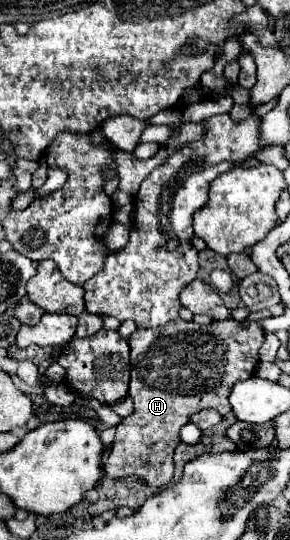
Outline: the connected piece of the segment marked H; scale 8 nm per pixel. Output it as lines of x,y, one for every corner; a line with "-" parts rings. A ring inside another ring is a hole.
182,318
166,324
166,328
148,328
136,330
128,338
130,344
130,364
132,364
132,380
130,380
130,398
134,400
134,414
124,418
116,426
116,438
112,448
104,460
104,472
110,478
126,478
136,476
150,486
166,486
172,482
174,474
174,448
180,444
180,428
190,420
190,416
198,410
212,408
220,416
228,416
232,406
228,402
228,394
232,386
240,380
248,380
254,376
254,366
258,364
258,350
264,342
264,328
260,324
250,324
242,328
236,320
212,322
208,326
200,326
196,322
184,322

